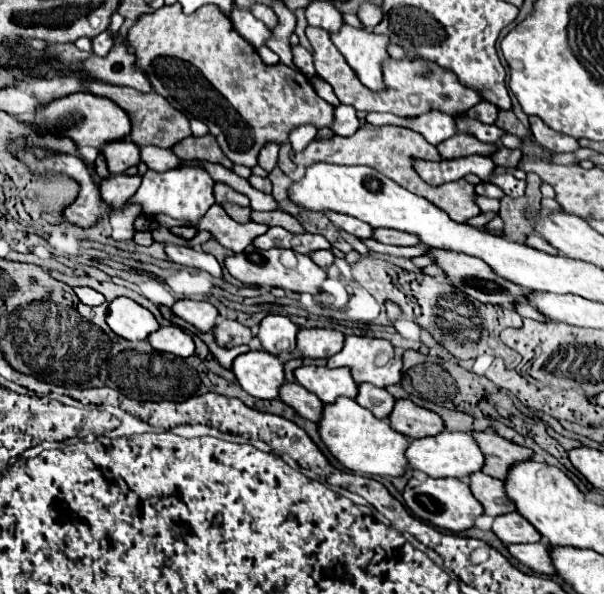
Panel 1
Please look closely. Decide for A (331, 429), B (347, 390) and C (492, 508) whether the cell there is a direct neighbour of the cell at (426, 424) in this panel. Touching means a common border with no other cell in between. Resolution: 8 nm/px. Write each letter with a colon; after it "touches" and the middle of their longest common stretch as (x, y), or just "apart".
A: touches (397, 430)
B: apart
C: apart

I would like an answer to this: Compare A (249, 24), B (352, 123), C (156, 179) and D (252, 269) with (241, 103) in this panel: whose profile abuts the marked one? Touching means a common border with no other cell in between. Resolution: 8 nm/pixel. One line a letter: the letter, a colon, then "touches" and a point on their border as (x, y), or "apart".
A: touches (240, 34)
B: touches (332, 117)
C: apart
D: apart

